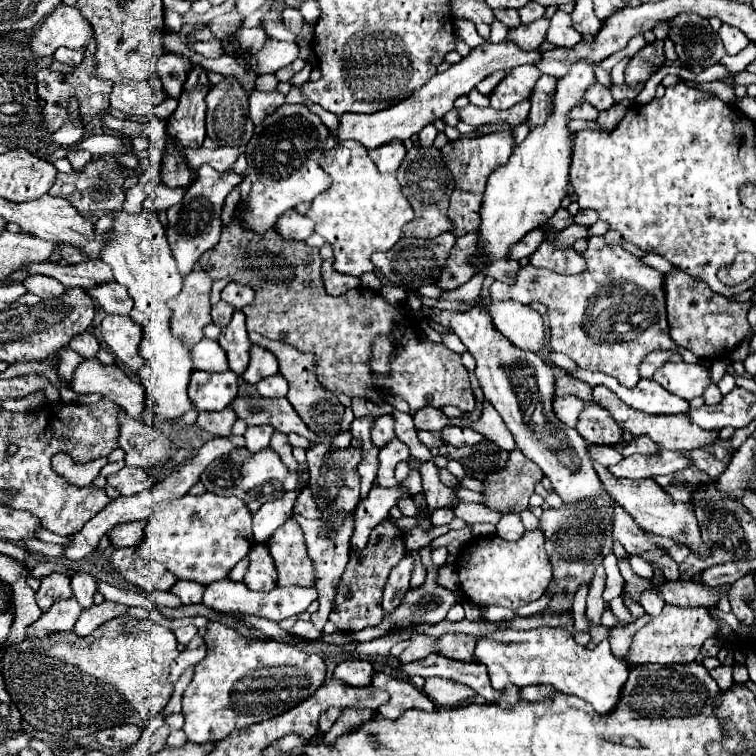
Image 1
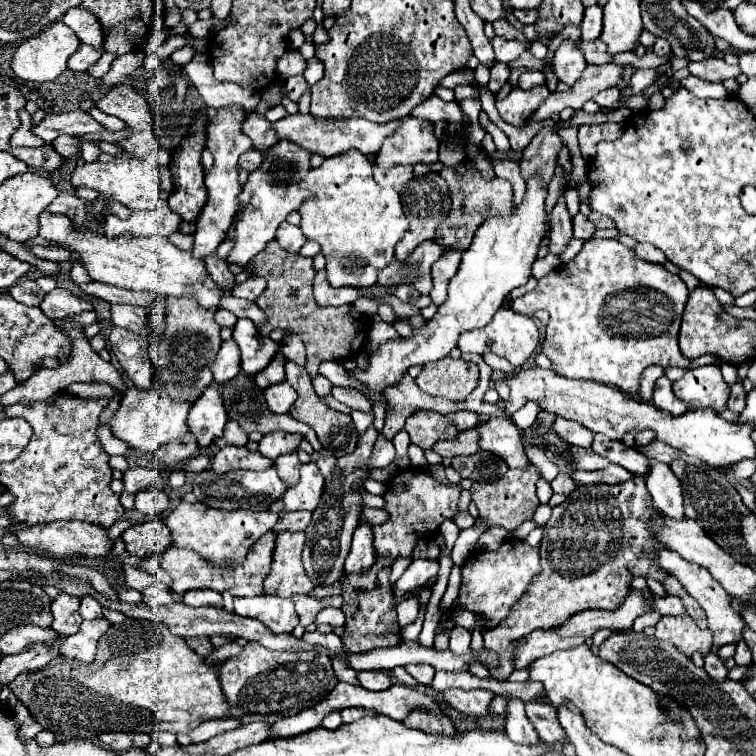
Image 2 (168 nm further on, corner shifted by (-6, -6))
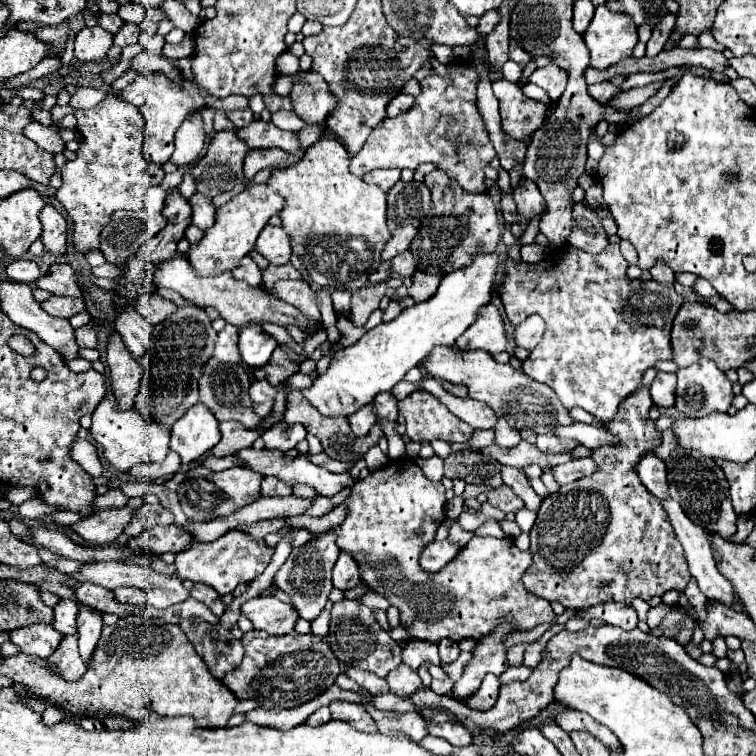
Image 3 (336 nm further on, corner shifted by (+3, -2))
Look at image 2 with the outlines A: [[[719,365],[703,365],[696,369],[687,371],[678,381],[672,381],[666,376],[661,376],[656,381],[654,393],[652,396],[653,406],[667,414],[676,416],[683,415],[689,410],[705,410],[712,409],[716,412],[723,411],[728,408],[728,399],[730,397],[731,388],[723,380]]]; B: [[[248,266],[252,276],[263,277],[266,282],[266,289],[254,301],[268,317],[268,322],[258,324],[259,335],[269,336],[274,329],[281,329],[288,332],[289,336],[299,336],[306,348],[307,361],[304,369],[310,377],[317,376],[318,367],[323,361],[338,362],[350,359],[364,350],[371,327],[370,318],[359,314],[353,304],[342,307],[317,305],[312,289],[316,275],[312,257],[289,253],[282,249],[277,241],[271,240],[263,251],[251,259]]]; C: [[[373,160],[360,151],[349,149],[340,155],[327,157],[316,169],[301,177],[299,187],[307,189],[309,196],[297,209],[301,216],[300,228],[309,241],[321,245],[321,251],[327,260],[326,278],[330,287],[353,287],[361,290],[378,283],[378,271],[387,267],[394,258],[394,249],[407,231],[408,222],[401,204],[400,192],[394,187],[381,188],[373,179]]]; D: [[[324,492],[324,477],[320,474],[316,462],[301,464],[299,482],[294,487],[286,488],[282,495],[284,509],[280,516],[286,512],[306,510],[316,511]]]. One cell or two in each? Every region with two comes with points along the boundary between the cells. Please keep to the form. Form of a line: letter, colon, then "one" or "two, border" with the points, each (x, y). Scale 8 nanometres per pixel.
A: two, border (673, 382), (671, 384), (672, 392), (690, 409)
B: one
C: one
D: one

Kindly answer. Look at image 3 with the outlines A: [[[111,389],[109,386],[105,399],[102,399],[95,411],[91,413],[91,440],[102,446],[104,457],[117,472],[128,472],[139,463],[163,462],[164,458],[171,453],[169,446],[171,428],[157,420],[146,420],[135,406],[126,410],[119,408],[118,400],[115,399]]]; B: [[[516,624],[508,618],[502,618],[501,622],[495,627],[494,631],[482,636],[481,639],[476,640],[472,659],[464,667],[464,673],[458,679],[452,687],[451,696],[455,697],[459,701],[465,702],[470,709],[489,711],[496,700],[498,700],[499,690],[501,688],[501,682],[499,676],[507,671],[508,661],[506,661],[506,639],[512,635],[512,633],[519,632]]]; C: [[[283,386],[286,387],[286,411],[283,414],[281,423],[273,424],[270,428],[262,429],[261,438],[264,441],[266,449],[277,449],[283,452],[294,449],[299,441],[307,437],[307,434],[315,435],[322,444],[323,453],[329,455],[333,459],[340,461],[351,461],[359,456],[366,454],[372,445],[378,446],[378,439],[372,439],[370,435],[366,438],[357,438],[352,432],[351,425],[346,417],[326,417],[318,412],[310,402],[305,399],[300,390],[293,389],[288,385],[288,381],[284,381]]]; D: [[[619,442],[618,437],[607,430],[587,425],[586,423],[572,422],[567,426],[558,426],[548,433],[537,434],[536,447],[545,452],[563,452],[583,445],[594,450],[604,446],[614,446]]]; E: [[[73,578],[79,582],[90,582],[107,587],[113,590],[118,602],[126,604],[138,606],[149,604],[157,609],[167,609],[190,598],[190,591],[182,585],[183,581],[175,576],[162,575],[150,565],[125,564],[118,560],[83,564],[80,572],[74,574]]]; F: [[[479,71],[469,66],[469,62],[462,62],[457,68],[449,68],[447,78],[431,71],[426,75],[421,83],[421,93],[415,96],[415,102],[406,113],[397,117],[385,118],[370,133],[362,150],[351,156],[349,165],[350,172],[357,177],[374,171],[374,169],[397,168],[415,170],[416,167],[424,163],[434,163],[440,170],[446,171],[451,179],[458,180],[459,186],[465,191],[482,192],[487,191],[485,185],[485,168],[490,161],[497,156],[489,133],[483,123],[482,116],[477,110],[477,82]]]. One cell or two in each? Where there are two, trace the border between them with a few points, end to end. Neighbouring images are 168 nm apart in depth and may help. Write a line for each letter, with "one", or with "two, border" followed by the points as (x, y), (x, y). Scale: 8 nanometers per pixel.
A: one
B: two, border (498, 676), (492, 673), (487, 674), (480, 685), (465, 701)
C: two, border (283, 421), (289, 423), (299, 422), (307, 433)
D: two, border (555, 429), (555, 432), (561, 437), (572, 438), (578, 444)
E: two, border (112, 589), (118, 586), (136, 586), (145, 593), (147, 603)
F: one

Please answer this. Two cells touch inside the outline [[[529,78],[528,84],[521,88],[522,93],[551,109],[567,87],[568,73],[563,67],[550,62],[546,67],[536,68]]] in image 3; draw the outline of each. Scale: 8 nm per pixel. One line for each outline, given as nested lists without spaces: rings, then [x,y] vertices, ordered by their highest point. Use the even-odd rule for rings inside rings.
[[[550,62],[546,67],[536,68],[529,78],[530,83],[541,87],[555,103],[567,87],[568,73],[563,67]]]
[[[528,82],[528,84],[526,84],[521,89],[522,93],[524,93],[526,97],[535,99],[537,102],[542,102],[545,106],[549,107],[549,109],[551,109],[554,104],[554,102],[550,100],[547,93],[541,87],[538,87],[538,85]]]

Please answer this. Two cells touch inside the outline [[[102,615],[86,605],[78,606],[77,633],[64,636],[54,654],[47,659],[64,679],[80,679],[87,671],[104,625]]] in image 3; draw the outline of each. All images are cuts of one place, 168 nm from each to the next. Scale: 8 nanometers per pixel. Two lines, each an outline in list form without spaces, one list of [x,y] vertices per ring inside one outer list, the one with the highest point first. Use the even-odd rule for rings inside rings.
[[[86,605],[78,606],[76,622],[79,653],[86,664],[89,664],[92,652],[94,652],[102,632],[104,625],[102,615],[99,611],[95,611],[94,608],[87,607]]]
[[[78,634],[66,635],[54,651],[53,655],[47,659],[66,680],[77,680],[82,678],[87,671],[87,664],[83,661],[79,653]]]

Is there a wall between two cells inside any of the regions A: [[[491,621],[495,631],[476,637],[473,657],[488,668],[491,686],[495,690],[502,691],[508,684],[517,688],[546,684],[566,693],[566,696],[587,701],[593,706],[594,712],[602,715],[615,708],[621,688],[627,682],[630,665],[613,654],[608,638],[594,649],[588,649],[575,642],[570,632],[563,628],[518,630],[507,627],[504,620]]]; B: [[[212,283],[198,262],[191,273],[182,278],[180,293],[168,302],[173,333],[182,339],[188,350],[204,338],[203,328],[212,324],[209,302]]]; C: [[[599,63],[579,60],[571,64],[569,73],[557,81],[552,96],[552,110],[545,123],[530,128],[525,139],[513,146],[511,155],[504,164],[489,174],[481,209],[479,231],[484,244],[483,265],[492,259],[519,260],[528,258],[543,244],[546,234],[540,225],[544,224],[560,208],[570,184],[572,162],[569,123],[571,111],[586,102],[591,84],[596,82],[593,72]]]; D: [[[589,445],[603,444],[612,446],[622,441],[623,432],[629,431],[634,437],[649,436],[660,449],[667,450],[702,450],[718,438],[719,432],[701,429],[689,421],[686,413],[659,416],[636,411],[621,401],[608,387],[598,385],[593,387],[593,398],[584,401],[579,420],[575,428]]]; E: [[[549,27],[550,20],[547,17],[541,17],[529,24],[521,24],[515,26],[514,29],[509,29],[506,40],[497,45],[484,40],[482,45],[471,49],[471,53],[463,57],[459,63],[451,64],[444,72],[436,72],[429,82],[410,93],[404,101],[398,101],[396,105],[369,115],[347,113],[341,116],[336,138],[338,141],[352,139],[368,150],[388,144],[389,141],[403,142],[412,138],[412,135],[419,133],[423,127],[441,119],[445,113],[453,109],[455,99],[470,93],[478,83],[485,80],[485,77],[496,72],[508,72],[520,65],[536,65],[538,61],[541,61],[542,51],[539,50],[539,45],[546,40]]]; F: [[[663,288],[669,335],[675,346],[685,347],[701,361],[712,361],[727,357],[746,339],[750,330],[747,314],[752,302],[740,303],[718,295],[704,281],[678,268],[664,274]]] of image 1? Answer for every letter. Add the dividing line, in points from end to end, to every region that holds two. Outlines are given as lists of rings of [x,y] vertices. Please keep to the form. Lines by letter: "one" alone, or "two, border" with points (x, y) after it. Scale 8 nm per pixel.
A: one
B: one
C: two, border (539, 228), (532, 228), (518, 240), (507, 251), (508, 257)
D: two, border (592, 400), (603, 407), (623, 431)
E: two, border (506, 40), (511, 40), (525, 50), (538, 49)
F: one

